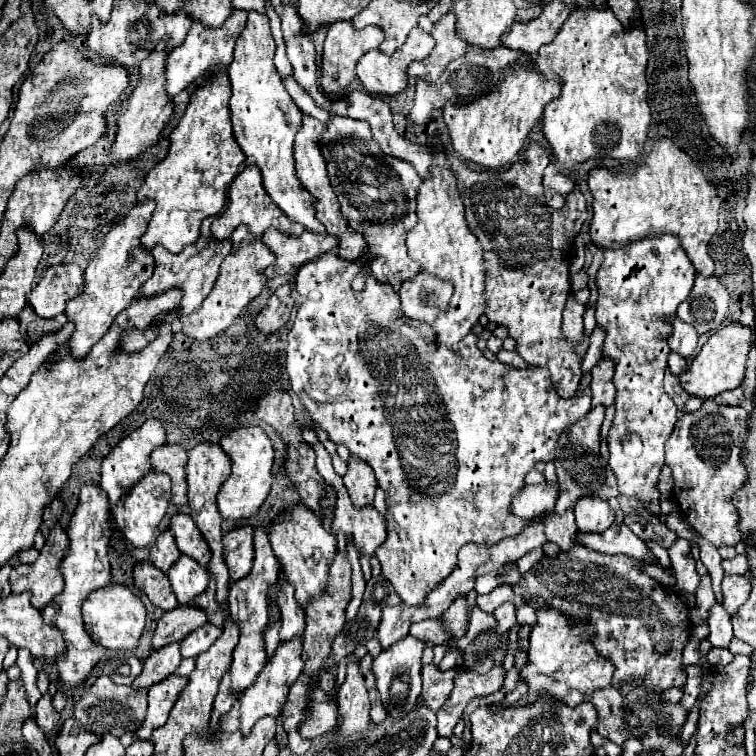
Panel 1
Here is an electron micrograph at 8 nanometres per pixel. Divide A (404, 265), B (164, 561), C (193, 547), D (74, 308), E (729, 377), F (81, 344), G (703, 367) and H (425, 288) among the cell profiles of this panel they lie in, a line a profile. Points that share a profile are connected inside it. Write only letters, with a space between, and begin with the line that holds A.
A
B
C
D F
E G
H

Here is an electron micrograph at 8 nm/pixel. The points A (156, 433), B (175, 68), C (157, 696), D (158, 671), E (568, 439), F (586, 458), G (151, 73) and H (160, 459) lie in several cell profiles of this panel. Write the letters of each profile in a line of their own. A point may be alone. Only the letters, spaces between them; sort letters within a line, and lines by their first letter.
A
B
C
D
E F
G
H

